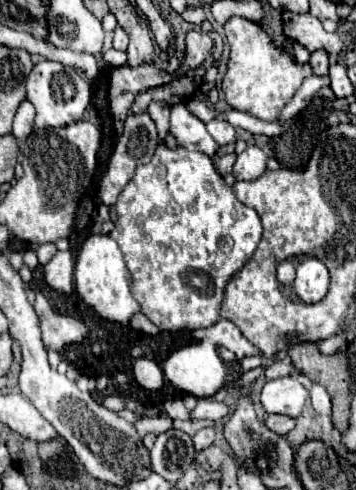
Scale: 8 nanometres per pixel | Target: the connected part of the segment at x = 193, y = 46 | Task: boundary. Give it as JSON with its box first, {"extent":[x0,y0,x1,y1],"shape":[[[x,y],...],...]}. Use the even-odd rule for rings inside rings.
{"extent":[186,30,212,68],"shape":[[[190,30],[186,34],[186,58],[188,58],[188,68],[200,66],[206,56],[212,52],[212,40],[204,32]]]}

